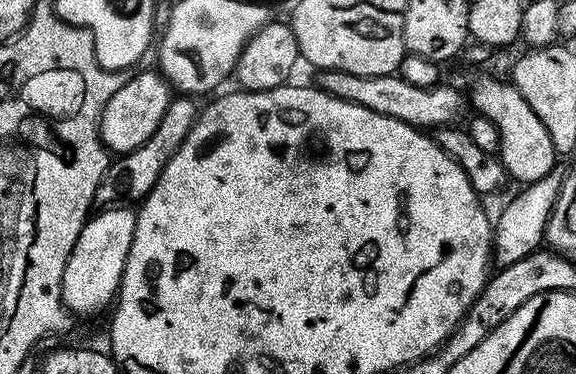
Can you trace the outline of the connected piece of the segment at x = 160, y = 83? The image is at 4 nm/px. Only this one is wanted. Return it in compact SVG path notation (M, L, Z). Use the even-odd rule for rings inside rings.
M153 71L130 74L123 89L119 89L119 93L115 93L101 110L101 120L97 126L101 134L101 144L114 156L126 155L131 150L139 149L155 133L159 121L162 121L168 109L171 84L164 75Z

